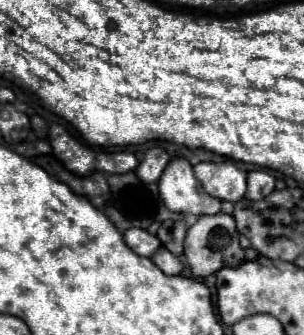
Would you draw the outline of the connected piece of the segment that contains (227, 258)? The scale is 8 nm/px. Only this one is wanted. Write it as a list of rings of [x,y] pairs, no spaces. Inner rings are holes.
[[[226,213],[216,215],[200,215],[198,221],[188,227],[184,239],[184,257],[196,277],[206,277],[222,267],[238,267],[244,261],[244,251],[238,243],[238,231],[234,227],[234,217]]]

